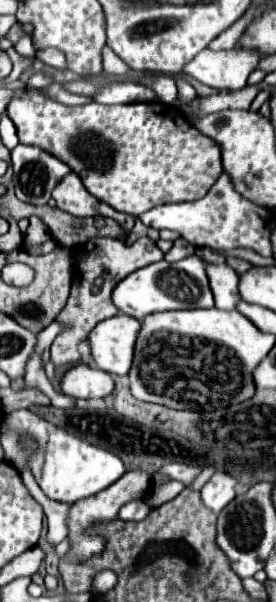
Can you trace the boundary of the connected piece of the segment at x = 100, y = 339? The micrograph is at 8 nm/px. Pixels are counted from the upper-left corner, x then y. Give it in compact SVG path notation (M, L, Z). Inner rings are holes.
M117 314L113 318L99 322L91 330L89 334L91 354L99 370L119 376L129 374L139 326L141 326L139 320L127 314Z

